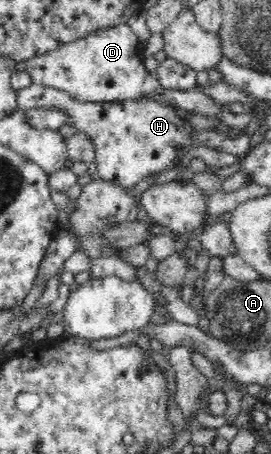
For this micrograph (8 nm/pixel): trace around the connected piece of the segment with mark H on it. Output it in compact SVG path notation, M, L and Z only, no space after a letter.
M32 83L23 89L18 89L17 107L22 112L29 112L31 109L49 109L60 111L67 114L67 124L72 125L77 132L87 134L95 144L95 162L97 163L97 171L100 179L104 179L122 185L126 188L132 188L132 184L140 182L148 172L154 170L164 170L170 160L174 158L174 150L178 144L186 142L186 134L190 130L190 124L185 119L180 120L176 109L167 106L161 100L156 100L155 97L138 97L132 100L116 100L112 102L82 102L76 101L66 91L58 90L54 87L40 86Z

